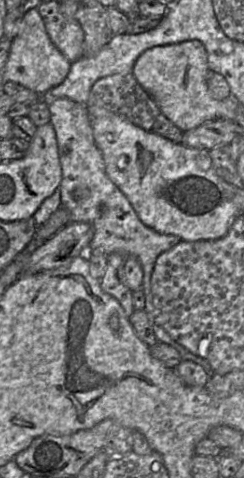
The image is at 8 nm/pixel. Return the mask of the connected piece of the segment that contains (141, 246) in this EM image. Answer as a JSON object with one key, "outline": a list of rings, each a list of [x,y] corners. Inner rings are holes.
{"outline":[[[48,93],[43,94],[42,97],[47,102],[50,111],[50,123],[55,131],[59,161],[62,168],[62,178],[59,185],[61,206],[69,212],[70,222],[88,223],[94,231],[87,252],[99,250],[106,256],[111,253],[135,256],[141,263],[143,270],[144,310],[157,340],[174,347],[179,352],[182,360],[199,364],[208,376],[215,374],[207,360],[192,354],[171,338],[160,324],[153,305],[150,280],[155,261],[162,252],[174,247],[181,239],[175,235],[158,233],[145,225],[137,216],[125,194],[110,180],[106,174],[104,159],[94,141],[86,104],[78,103],[66,97],[50,99]],[[78,186],[89,189],[89,196],[75,199],[73,192]]]}

